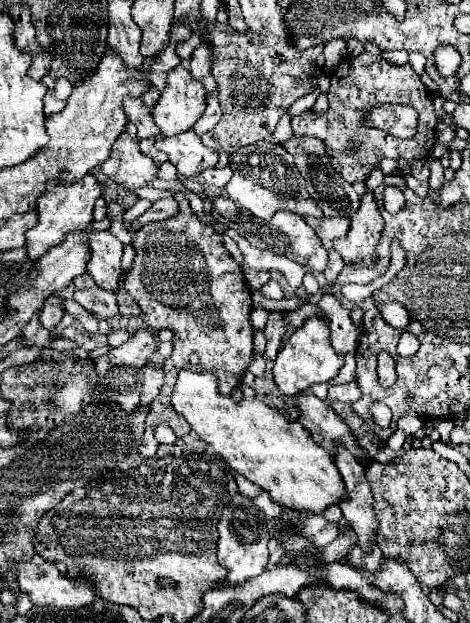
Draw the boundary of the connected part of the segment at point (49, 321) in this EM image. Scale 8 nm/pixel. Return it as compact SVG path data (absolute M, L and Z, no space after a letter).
M51 295L51 297L45 299L43 311L39 315L39 323L41 323L41 327L45 327L45 329L51 331L61 321L63 315L65 315L65 309L61 305L61 299L57 295Z

